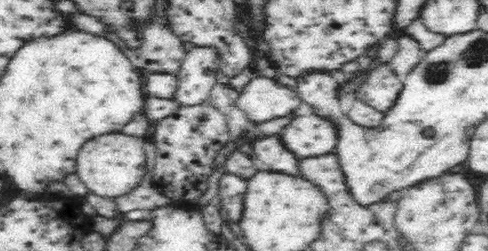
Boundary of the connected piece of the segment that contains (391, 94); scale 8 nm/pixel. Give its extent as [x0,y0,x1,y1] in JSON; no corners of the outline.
[353,58,403,113]

